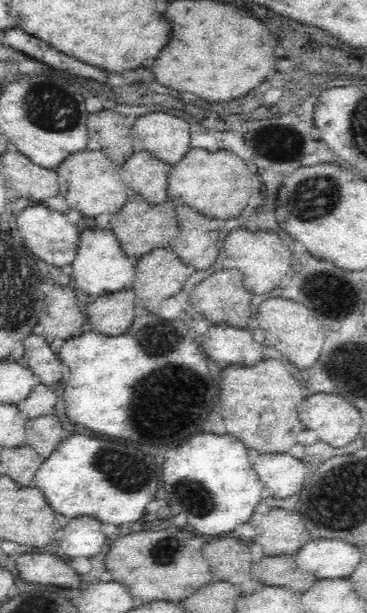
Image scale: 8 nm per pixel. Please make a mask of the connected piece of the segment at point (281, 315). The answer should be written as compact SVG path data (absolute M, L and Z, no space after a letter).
M269 298L262 302L257 312L256 321L259 329L265 335L265 346L279 350L287 360L291 360L297 368L309 368L317 362L323 346L323 332L320 322L311 316L311 312L293 300L283 300L283 298Z

